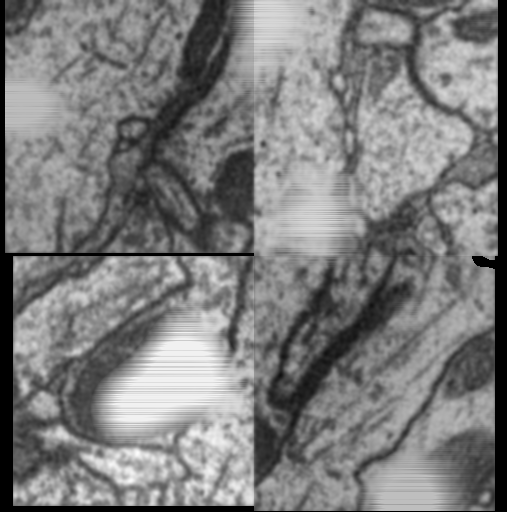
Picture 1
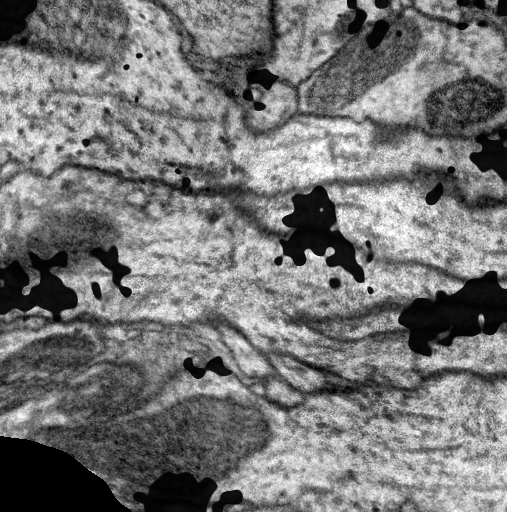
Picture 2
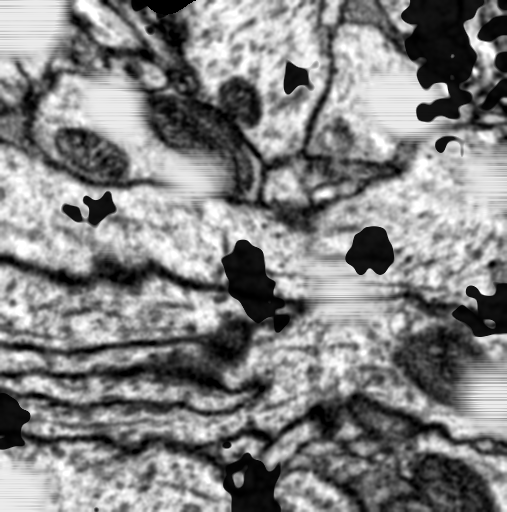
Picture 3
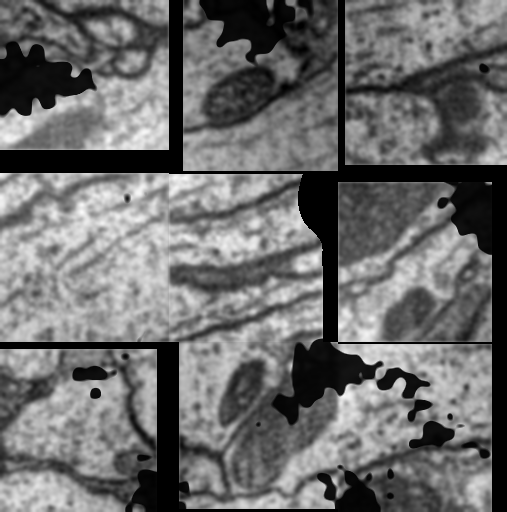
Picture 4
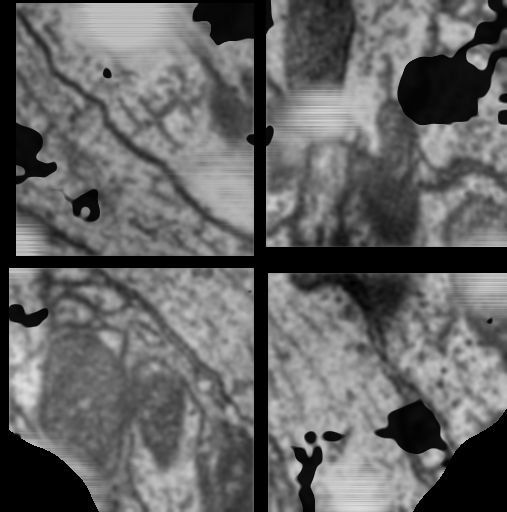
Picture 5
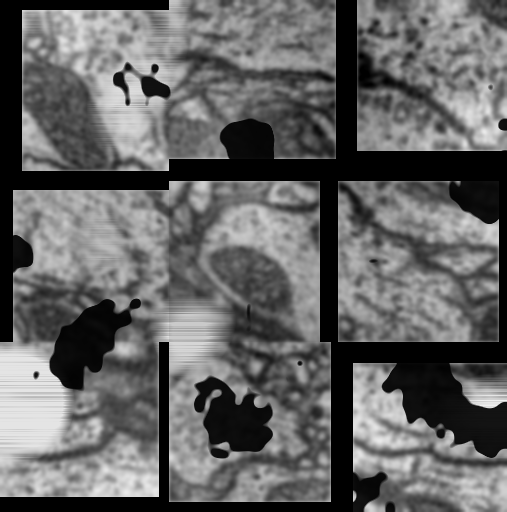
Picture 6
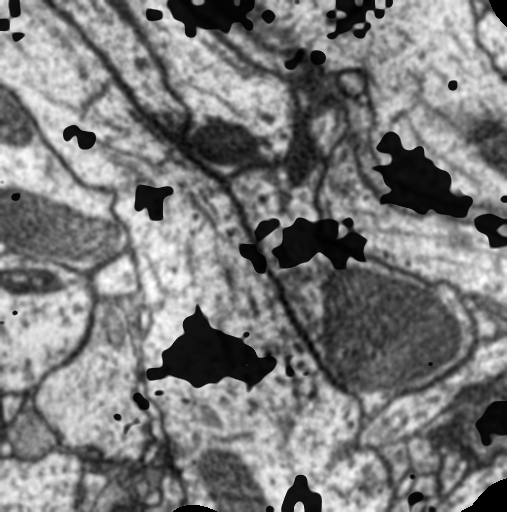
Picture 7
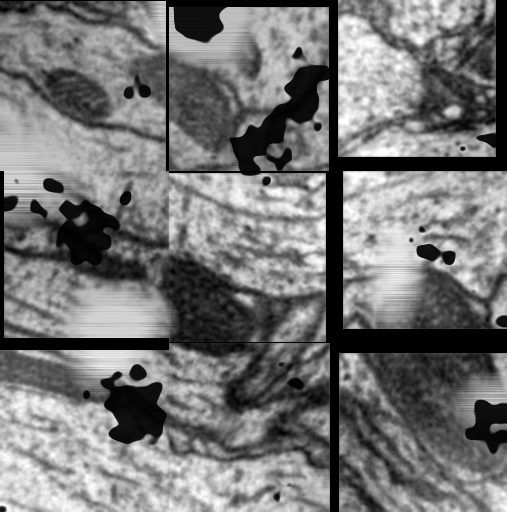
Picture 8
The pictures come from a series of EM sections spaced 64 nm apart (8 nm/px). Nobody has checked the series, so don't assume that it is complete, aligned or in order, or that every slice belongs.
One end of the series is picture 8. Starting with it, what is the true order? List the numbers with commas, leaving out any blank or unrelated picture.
8, 1, 7, 4, 3, 2, 6, 5

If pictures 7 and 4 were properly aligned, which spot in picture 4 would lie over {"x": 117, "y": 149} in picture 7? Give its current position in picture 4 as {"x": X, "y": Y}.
{"x": 500, "y": 5}

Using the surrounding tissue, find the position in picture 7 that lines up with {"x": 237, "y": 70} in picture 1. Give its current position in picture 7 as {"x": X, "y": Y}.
{"x": 214, "y": 50}

